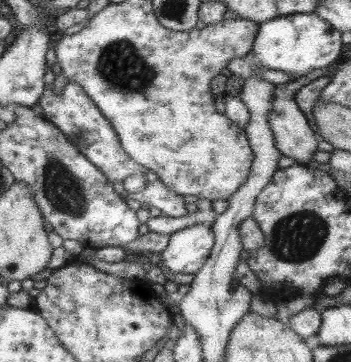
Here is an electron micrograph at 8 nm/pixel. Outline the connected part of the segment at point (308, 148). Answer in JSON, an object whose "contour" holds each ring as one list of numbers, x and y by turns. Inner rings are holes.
{"contour":[[327,67,312,69,310,73,299,77,297,80,278,84,274,86,274,90,272,90,270,110,268,110,268,114,266,114,266,119,268,119,268,127,270,127,270,131,272,131,276,149,281,155,292,158,295,163,300,165,315,165,312,160,312,155,314,151,318,150,316,148,318,142,314,137,312,129,310,129,310,125,308,125,308,122,306,121,306,117,300,112,298,106,296,106,293,99,293,93,296,93,300,87,310,83,310,81,315,78,325,76,327,71]]}

